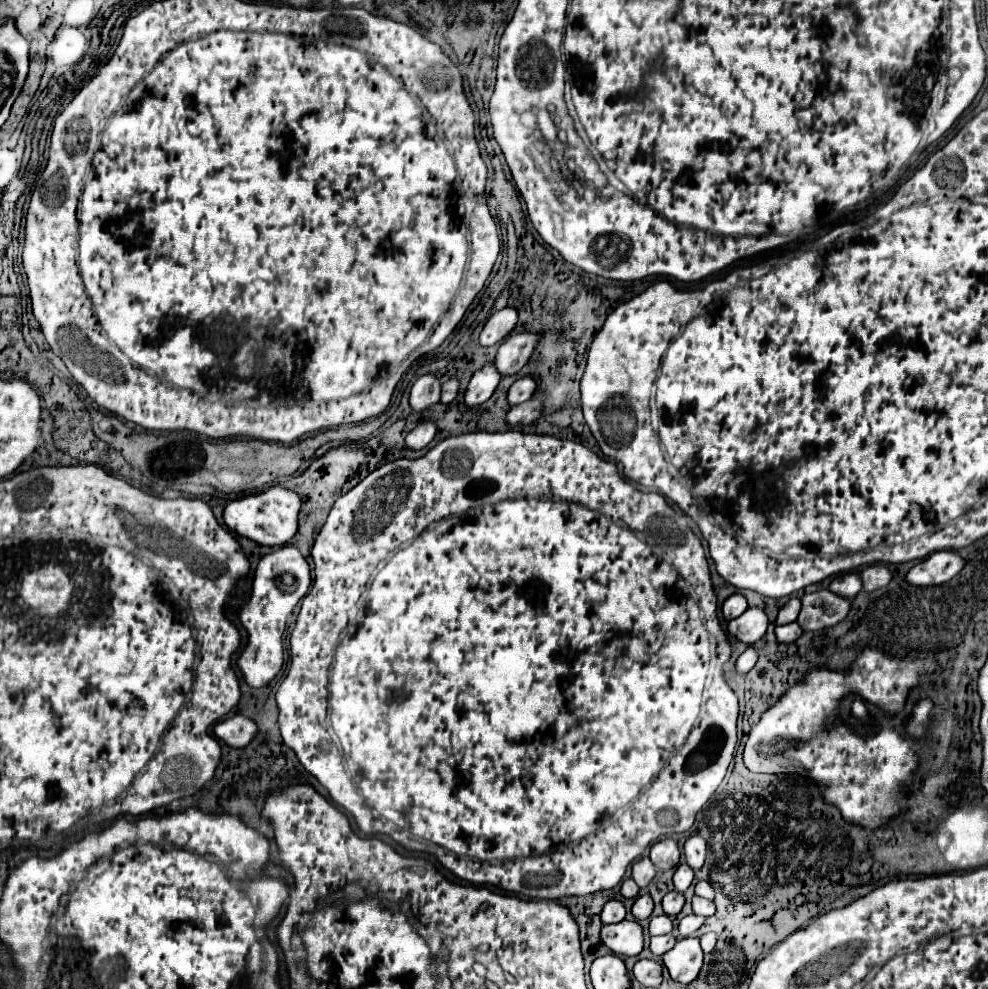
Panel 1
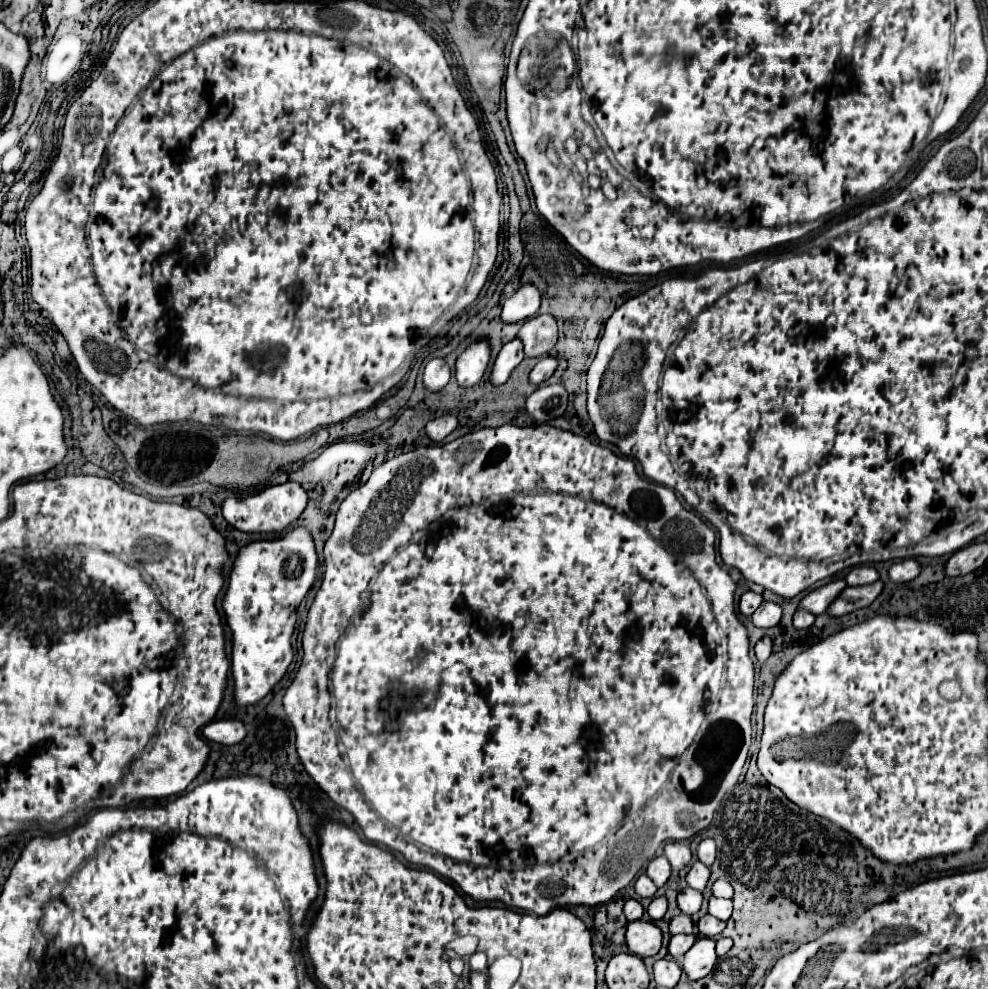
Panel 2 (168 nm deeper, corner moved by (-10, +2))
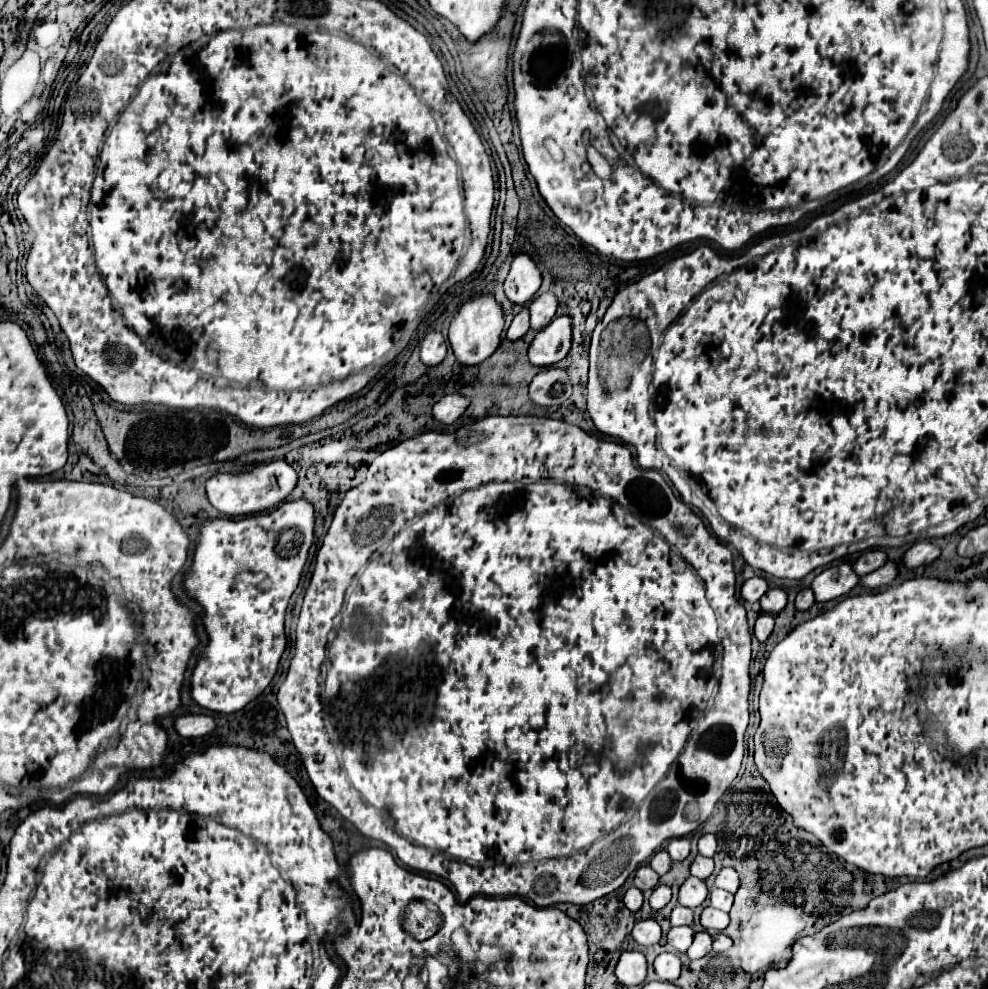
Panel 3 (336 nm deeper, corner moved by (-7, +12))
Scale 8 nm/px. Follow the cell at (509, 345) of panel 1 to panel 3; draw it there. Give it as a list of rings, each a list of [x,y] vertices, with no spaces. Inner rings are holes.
[[[545,292],[545,294],[537,296],[535,300],[531,300],[529,308],[531,308],[531,328],[541,330],[545,324],[549,324],[555,318],[557,298],[555,298],[555,294]]]

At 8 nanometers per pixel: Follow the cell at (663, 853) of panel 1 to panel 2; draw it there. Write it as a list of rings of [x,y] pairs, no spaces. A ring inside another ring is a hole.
[[[678,840],[678,842],[666,842],[664,856],[668,858],[668,862],[670,862],[670,866],[674,870],[682,870],[682,868],[686,868],[690,864],[692,852],[690,852],[690,848],[688,848],[686,842]]]

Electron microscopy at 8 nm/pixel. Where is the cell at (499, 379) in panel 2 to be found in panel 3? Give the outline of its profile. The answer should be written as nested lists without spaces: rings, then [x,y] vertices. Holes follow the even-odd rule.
[[[523,306],[523,310],[513,318],[513,322],[507,330],[507,338],[509,340],[519,340],[527,330],[529,330],[529,308]]]

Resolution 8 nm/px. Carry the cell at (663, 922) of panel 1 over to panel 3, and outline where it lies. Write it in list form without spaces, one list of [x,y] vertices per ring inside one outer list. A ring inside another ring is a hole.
[[[675,906],[671,912],[671,926],[691,926],[693,910],[685,906]]]

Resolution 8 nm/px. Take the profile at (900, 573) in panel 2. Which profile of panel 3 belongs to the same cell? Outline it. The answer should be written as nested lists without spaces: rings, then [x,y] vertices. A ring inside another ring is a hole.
[[[923,540],[923,542],[917,542],[915,546],[911,546],[907,550],[907,554],[903,556],[903,564],[907,568],[917,568],[923,564],[931,564],[939,556],[941,556],[941,548],[929,540]]]

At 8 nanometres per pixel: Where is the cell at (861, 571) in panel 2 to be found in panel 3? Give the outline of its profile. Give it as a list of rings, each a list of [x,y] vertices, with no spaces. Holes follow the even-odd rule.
[[[869,550],[869,552],[865,552],[865,554],[861,554],[857,558],[857,562],[853,564],[853,568],[855,568],[855,572],[859,576],[867,576],[873,570],[881,568],[885,562],[887,562],[887,554],[883,550]]]

